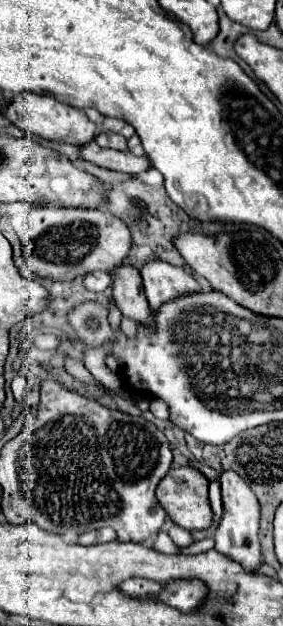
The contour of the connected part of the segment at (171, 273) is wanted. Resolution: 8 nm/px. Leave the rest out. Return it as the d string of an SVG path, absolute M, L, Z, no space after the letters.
M149 261L143 271L143 287L147 301L153 309L159 309L163 303L173 301L187 293L199 293L201 287L191 273L181 267L169 265L165 261Z

